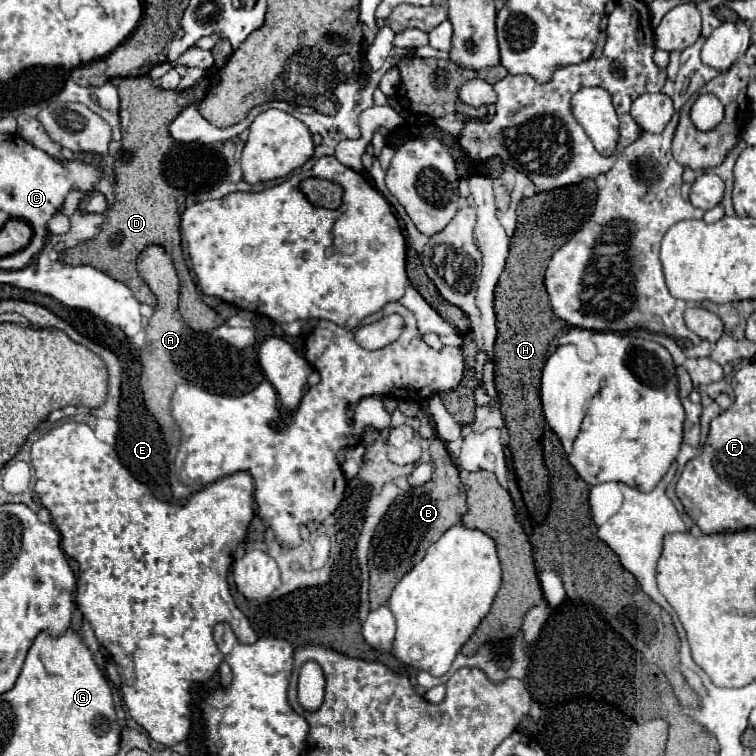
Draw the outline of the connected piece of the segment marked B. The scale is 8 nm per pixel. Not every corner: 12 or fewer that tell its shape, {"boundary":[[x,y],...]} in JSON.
{"boundary":[[444,443],[434,473],[398,497],[370,545],[370,607],[466,513]]}

